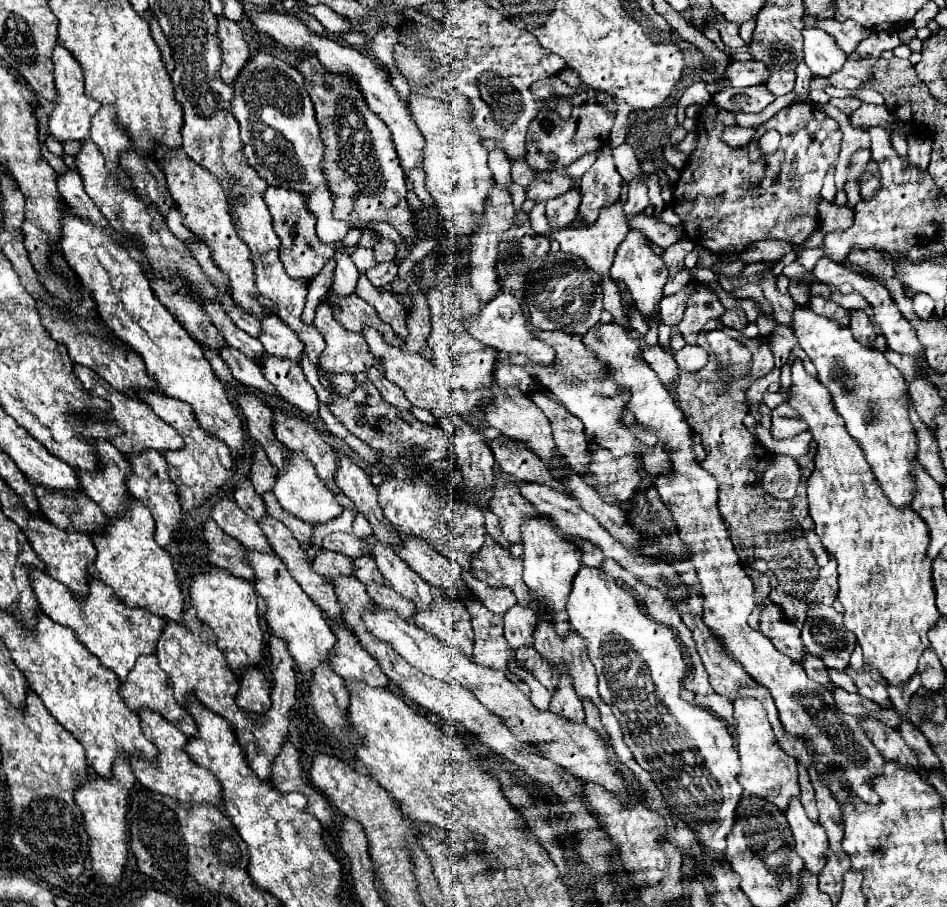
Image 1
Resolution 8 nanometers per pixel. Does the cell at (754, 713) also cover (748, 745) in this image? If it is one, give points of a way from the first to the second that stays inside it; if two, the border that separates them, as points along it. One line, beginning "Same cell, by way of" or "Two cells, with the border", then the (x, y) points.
Same cell, by way of (754, 728)

